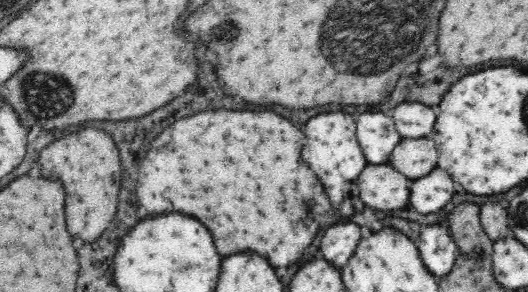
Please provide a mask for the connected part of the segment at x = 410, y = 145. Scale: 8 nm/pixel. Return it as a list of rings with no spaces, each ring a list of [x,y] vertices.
[[[401,139],[389,163],[409,179],[425,177],[437,165],[439,153],[431,139]]]

